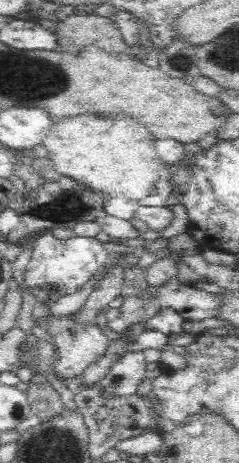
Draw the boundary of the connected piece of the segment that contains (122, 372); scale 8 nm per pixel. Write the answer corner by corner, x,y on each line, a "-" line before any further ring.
127,353
111,365
103,379
98,380
96,389
105,399
135,397
146,371
146,360
142,353

